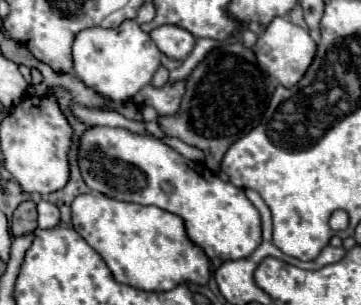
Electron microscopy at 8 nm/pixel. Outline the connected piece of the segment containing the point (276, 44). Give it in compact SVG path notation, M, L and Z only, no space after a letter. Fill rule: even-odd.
M275 18L255 42L255 54L257 54L259 64L269 72L271 78L275 78L285 88L295 86L303 78L309 64L313 62L315 50L317 50L317 46L311 40L309 32L303 30L301 26L289 22L287 18Z

